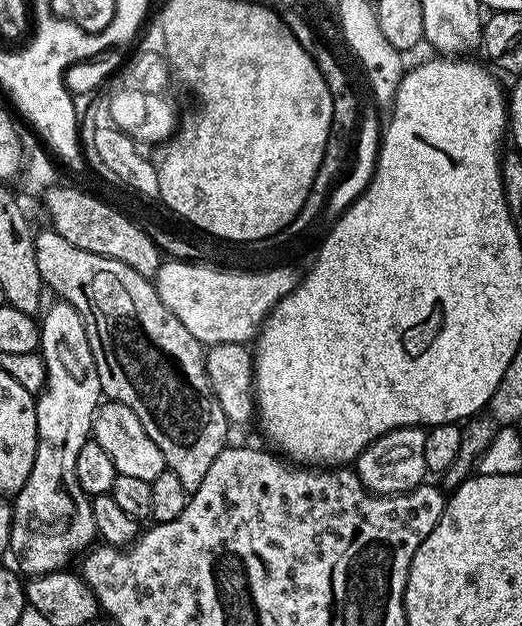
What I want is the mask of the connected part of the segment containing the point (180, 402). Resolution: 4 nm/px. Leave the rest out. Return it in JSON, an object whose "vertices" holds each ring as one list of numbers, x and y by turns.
{"vertices":[[52,230,38,231,33,245,44,287,58,292,56,295,75,306,83,318,91,350,95,354,102,393,109,400,129,407,143,422,143,430,151,434,151,442,159,446,166,469,173,472,191,494,199,490,203,478,207,478,207,470,211,470,211,462,215,462,215,458,219,458,221,451,227,447,228,440,225,439,231,431,205,369,206,349,191,334,191,330,187,330,187,326,183,326,183,322,179,322,179,318,163,306,156,283,150,277,139,274,139,270,131,270,131,266,123,266,123,262,115,262,115,258,103,258,103,254,79,250,79,246,71,246,67,238]]}

